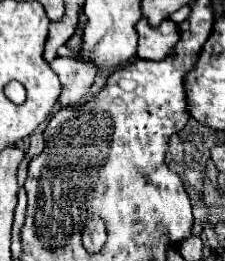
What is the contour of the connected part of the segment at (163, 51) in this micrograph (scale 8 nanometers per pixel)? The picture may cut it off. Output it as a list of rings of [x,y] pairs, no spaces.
[[[144,19],[136,25],[136,31],[140,35],[138,39],[138,57],[150,59],[150,61],[162,61],[166,59],[174,45],[180,41],[180,31],[174,21],[164,21],[160,27],[148,27]]]

